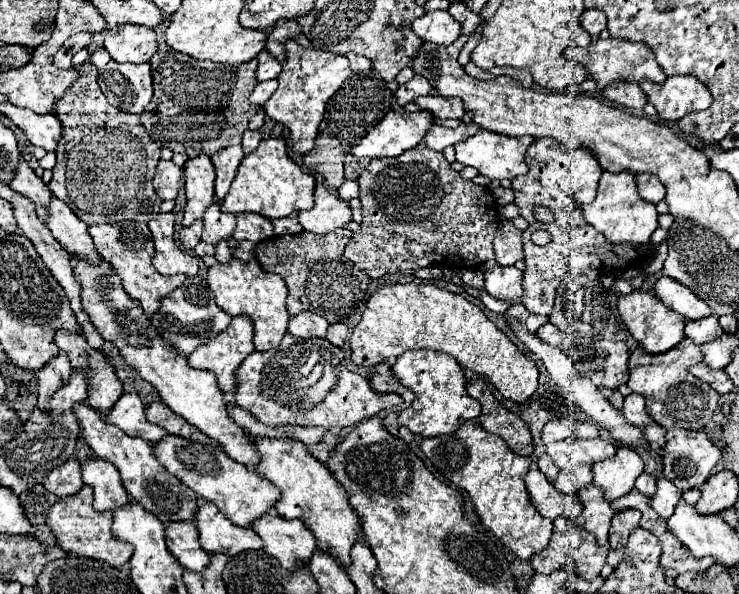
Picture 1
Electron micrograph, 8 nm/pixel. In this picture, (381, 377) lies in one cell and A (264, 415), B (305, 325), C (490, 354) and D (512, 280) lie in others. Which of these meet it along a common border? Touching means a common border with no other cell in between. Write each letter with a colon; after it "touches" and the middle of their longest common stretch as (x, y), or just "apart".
A: touches (385, 393)
B: apart
C: touches (382, 362)
D: apart

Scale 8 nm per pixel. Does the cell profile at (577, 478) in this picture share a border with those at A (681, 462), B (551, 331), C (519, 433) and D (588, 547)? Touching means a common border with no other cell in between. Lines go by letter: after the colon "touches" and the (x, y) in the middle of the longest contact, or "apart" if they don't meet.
A: apart
B: apart
C: apart
D: apart

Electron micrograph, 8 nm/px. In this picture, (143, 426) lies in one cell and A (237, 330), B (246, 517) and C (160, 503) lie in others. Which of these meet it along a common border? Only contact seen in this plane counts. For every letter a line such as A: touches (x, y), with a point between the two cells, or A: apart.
A: apart
B: touches (161, 440)
C: touches (125, 432)

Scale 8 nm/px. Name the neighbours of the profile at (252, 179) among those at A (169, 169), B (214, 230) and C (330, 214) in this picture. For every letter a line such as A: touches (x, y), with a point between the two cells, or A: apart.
A: apart
B: touches (224, 211)
C: touches (313, 200)

